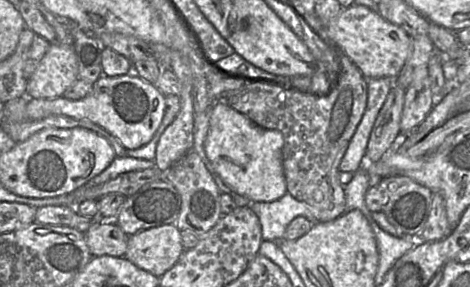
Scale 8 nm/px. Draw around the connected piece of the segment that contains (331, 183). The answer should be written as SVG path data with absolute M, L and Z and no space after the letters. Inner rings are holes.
M330 43L330 45L332 47L335 48L335 50L337 51L337 54L339 56L339 62L340 62L340 78L339 78L339 81L337 83L336 86L334 86L334 88L332 88L332 90L327 94L327 95L323 95L323 96L318 96L318 95L311 95L311 94L303 94L303 93L300 93L300 92L296 92L296 91L292 91L292 90L288 90L288 89L285 89L285 88L282 88L282 87L278 87L278 86L273 86L273 85L269 85L269 84L264 84L264 83L250 83L250 82L244 82L244 85L233 91L233 95L231 95L230 97L228 97L226 99L226 103L231 106L234 110L238 111L239 113L243 114L244 116L246 116L250 121L252 121L255 125L258 125L262 128L265 128L265 129L275 129L275 130L279 130L283 136L284 136L284 146L283 146L283 149L282 149L282 155L283 155L283 169L284 169L284 174L285 174L285 179L286 179L286 184L287 184L287 193L289 193L290 195L292 195L294 198L296 198L298 201L301 201L301 202L304 202L306 203L310 208L311 210L313 211L314 213L314 221L315 222L329 222L329 221L332 221L332 220L335 220L336 218L340 217L341 215L343 215L345 213L345 210L346 210L346 197L345 197L345 194L344 194L344 190L343 190L343 187L339 181L339 172L340 172L340 169L339 169L339 164L349 146L349 143L351 141L351 138L353 137L353 134L355 133L355 130L357 128L357 126L359 125L363 115L364 115L364 112L365 112L365 109L366 109L366 105L367 105L367 87L368 87L368 82L363 75L362 73L360 72L360 70L357 68L357 66L352 62L352 60L343 52L340 51L339 48L336 48L333 44Z

